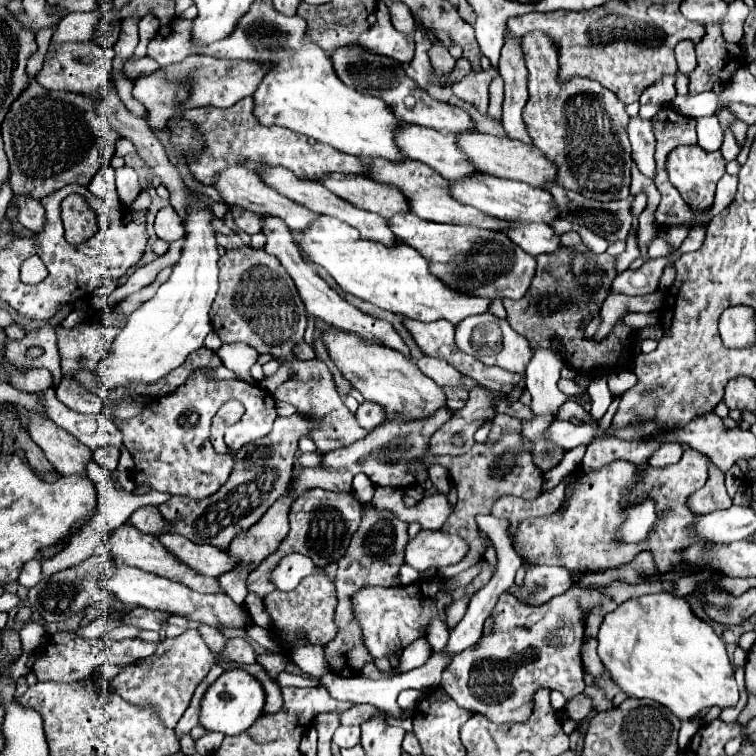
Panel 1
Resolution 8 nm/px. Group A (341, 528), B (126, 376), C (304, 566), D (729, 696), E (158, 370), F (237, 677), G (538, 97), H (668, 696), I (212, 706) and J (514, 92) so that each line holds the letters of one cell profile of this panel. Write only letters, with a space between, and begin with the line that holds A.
A
B E
C
D H
F I
G
J

